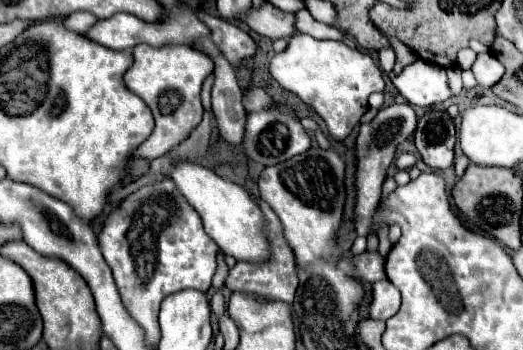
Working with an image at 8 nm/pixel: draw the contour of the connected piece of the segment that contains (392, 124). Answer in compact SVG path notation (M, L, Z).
M396 103L390 107L384 107L378 111L372 123L360 125L360 135L356 139L356 159L358 159L358 169L356 169L356 233L358 235L368 235L372 231L372 217L376 215L376 209L380 205L380 193L382 193L382 183L380 179L386 177L386 171L390 163L394 161L396 147L404 141L408 141L416 131L416 111L410 103Z

